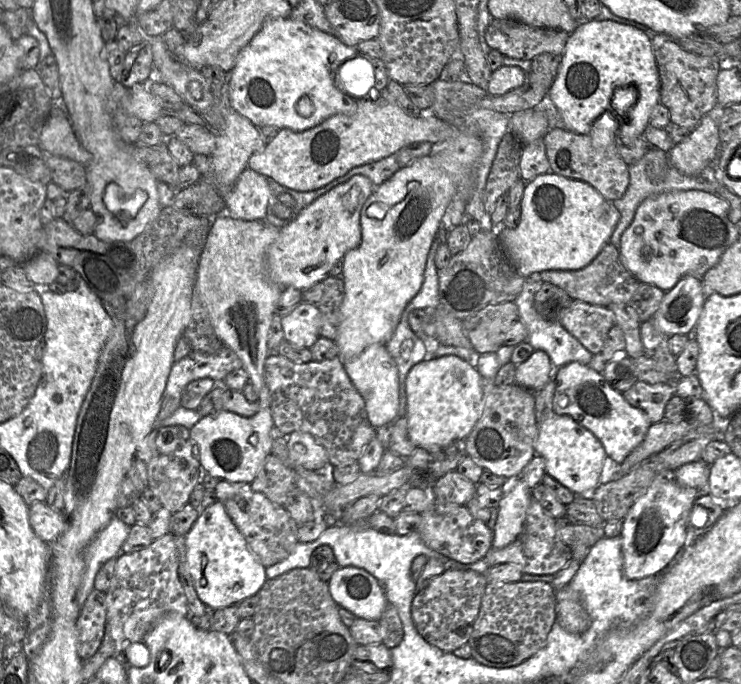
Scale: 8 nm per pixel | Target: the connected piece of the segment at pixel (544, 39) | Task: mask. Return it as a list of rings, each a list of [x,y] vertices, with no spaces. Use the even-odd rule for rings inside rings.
[[[494,18],[485,39],[491,49],[514,59],[532,60],[542,53],[562,55],[569,33],[538,28],[513,19]]]

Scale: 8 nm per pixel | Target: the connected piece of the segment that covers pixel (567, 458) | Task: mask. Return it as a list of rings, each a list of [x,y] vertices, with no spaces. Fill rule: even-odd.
[[[553,414],[538,425],[536,455],[545,461],[545,471],[575,495],[587,494],[600,483],[606,451],[600,440],[569,415]]]

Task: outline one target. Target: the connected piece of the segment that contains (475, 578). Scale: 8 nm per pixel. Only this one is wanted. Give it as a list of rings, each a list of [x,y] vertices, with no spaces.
[[[446,569],[413,598],[411,616],[417,632],[429,644],[444,652],[453,653],[467,644],[479,614],[486,585],[485,576],[476,571]]]

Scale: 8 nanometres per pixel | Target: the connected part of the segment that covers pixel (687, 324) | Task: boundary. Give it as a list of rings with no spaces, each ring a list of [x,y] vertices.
[[[685,276],[671,290],[665,292],[652,319],[667,336],[685,334],[693,337],[704,300],[701,280],[694,276]]]

